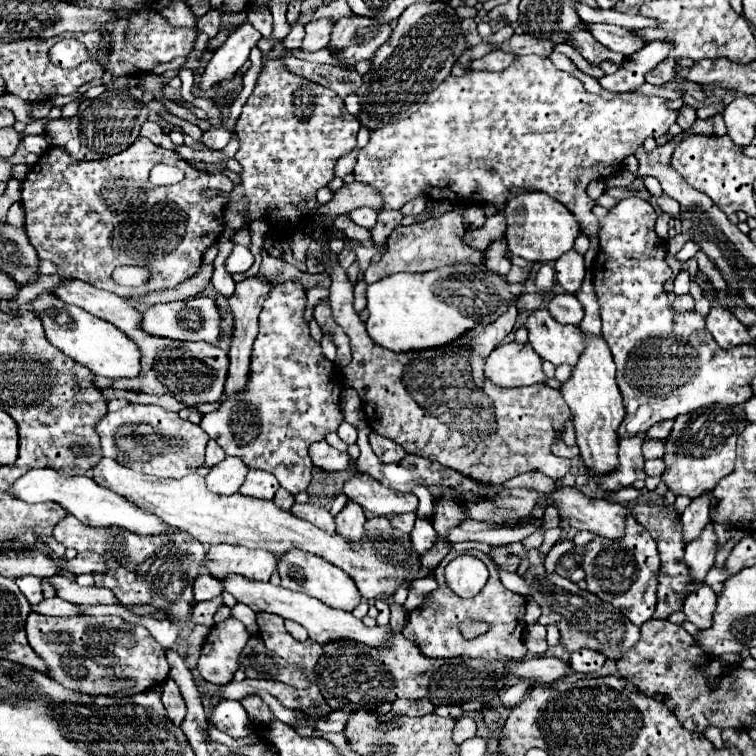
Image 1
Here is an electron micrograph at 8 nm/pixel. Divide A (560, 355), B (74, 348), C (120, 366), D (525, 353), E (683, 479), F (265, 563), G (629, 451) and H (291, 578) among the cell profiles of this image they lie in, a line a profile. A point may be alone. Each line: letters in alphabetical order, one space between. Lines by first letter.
A
B C
D
E
F
G
H

